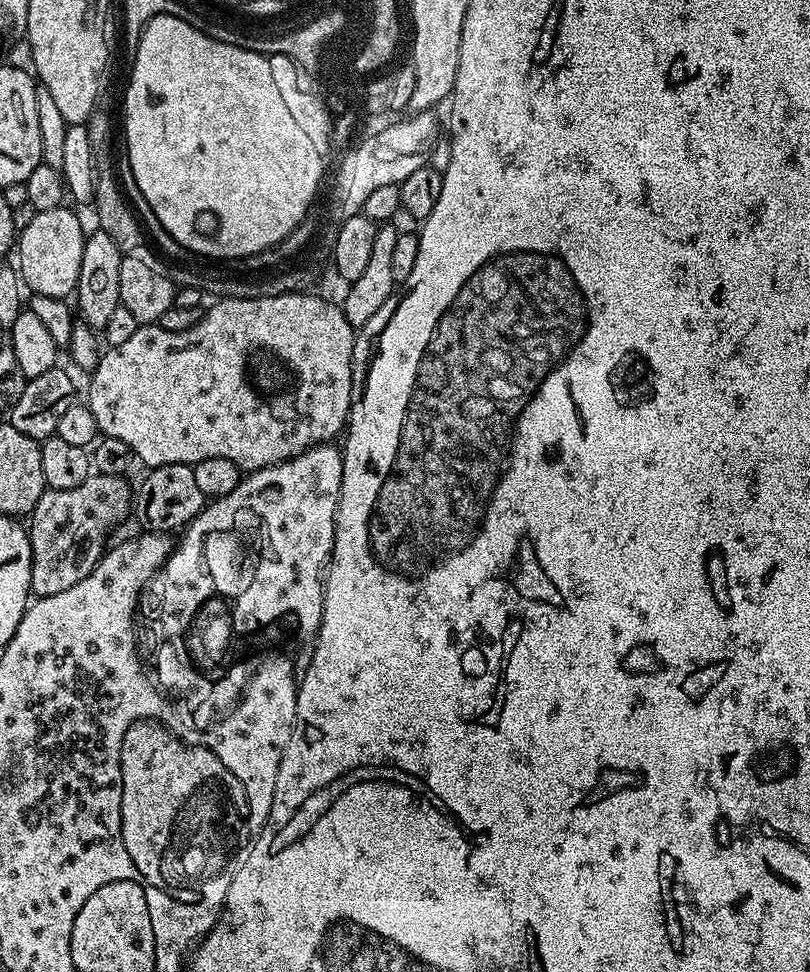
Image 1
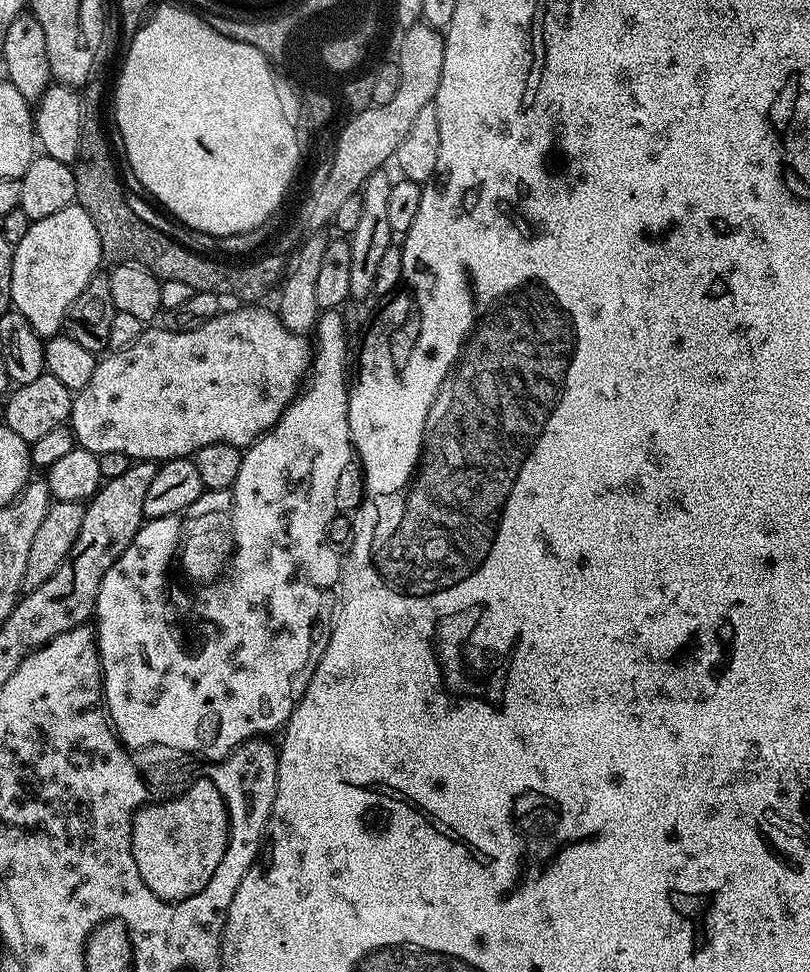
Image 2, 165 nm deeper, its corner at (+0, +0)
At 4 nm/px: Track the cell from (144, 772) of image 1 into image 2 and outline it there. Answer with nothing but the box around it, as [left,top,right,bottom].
[132,778,230,902]

